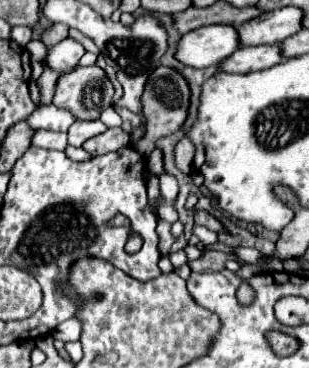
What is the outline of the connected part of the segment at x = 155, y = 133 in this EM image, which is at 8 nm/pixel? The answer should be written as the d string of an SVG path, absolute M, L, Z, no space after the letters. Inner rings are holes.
M158 66L146 86L144 86L144 94L142 94L142 112L144 112L144 118L146 118L146 136L134 144L134 150L140 152L140 156L148 158L152 152L152 146L154 142L160 138L160 136L168 136L172 132L176 132L182 122L186 120L186 112L188 112L188 98L190 98L190 88L186 84L186 80L172 68L166 68L166 66Z

